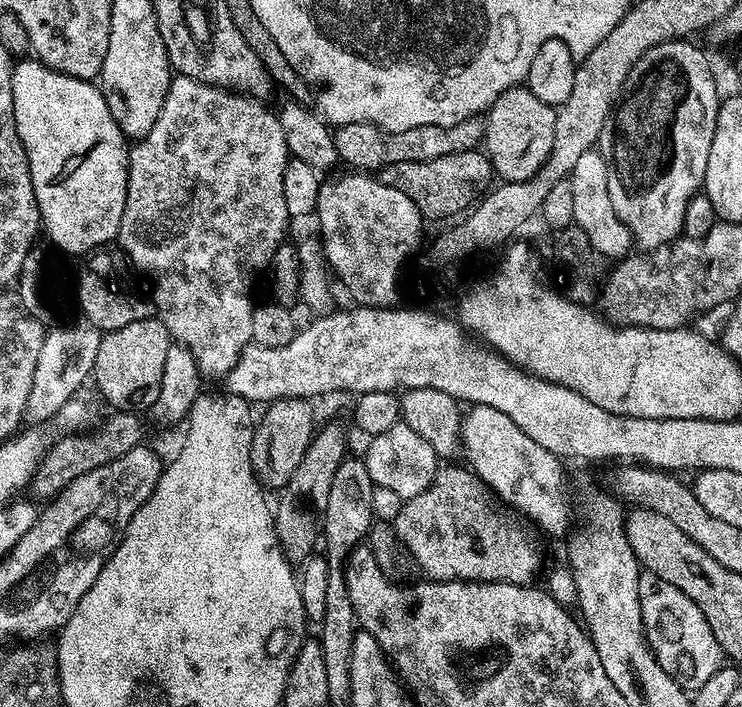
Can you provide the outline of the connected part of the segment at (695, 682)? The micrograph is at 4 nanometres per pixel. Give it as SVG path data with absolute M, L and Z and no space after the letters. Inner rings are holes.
M645 571L638 582L638 598L648 645L662 670L681 682L689 680L692 686L698 686L706 682L710 674L725 667L726 657L722 646L718 646L714 630L710 630L710 622L706 622L702 610L698 610L696 603L685 592L678 590L678 586L670 586L670 582Z

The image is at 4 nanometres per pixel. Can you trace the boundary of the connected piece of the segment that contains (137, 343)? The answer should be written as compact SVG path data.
M158 318L130 322L130 326L122 326L122 330L103 333L96 365L92 367L97 390L113 404L113 409L137 414L151 409L158 398L158 390L162 390L166 350L170 350L173 343L172 335Z

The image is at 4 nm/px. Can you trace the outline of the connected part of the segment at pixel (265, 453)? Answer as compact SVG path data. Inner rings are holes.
M289 398L273 400L263 409L264 417L255 421L252 430L252 465L256 478L265 489L283 490L298 464L302 462L307 447L318 428L316 416L307 399Z

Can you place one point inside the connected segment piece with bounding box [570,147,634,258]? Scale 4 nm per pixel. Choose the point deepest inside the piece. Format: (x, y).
(594, 212)

